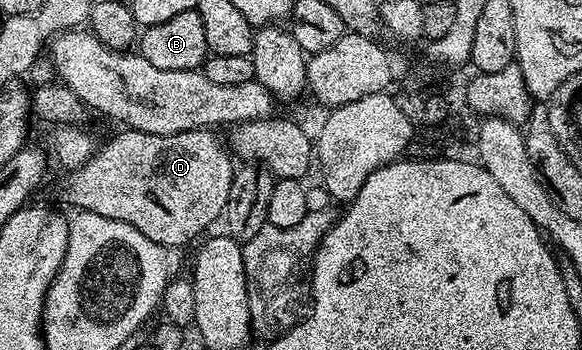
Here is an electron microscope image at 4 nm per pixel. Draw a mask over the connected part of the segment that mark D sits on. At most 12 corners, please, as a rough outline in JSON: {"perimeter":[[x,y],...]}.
{"perimeter":[[127,128],[65,174],[75,210],[163,247],[225,214],[209,128]]}

